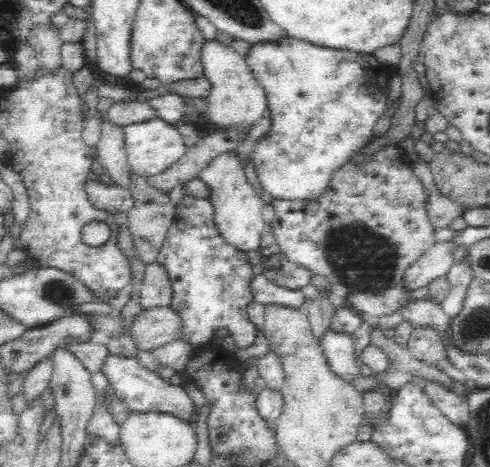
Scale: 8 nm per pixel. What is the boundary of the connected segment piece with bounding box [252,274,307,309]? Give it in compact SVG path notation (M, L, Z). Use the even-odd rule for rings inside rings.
M264 274L254 276L252 280L254 300L259 303L279 304L288 308L304 309L306 296L302 289L290 289L270 284Z

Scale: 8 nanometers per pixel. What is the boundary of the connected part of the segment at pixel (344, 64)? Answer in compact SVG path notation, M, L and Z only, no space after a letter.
M298 39L284 42L282 46L277 44L254 44L245 56L245 61L252 71L252 75L262 84L268 99L268 108L272 113L272 127L267 135L257 142L253 149L253 162L255 164L256 176L258 182L262 186L264 192L268 192L273 197L313 197L319 193L325 182L329 179L329 174L334 167L337 167L344 159L347 159L348 153L355 149L358 145L364 144L368 139L372 138L372 128L375 122L384 114L386 106L386 94L388 92L389 80L392 77L392 67L384 65L372 53L359 53L356 51L340 50L330 47L321 47L310 42Z

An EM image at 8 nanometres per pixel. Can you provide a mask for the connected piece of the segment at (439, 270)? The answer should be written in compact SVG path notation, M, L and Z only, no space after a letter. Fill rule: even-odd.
M448 242L435 243L432 248L414 260L402 275L400 287L403 291L411 293L416 288L425 286L432 277L444 275L453 263L448 251Z

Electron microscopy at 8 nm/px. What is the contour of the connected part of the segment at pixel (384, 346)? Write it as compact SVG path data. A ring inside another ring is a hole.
M374 330L370 333L372 345L380 347L388 358L388 366L382 372L382 382L387 390L396 390L402 384L412 380L414 377L423 377L431 382L436 382L448 388L448 390L466 397L469 393L464 383L456 382L445 372L438 369L426 360L418 360L411 356L404 346L396 344L393 338L386 340L382 330Z

